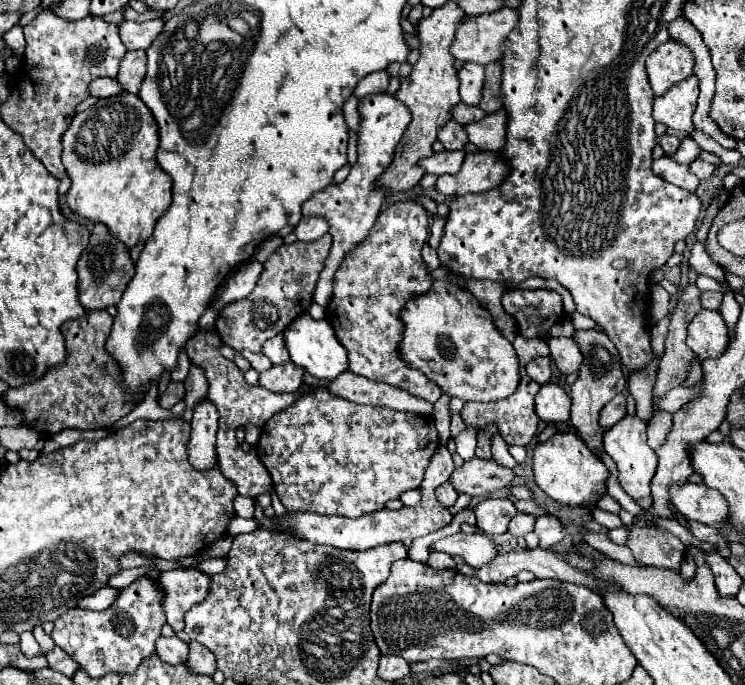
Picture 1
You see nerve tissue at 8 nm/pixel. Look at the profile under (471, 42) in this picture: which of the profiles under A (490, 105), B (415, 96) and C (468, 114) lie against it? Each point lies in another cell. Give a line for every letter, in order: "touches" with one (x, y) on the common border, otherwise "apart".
A: touches (492, 62)
B: touches (453, 37)
C: apart

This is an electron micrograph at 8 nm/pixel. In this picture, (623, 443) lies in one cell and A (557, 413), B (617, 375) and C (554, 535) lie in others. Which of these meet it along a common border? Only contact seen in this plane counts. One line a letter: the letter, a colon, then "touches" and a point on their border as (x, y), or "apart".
A: apart
B: touches (602, 440)
C: apart

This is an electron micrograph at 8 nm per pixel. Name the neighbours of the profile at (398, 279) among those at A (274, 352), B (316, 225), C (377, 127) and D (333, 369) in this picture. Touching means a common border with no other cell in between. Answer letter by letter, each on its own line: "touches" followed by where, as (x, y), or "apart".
A: apart
B: apart
C: touches (345, 256)
D: touches (338, 341)

